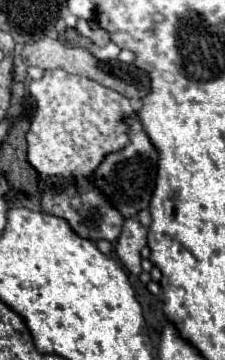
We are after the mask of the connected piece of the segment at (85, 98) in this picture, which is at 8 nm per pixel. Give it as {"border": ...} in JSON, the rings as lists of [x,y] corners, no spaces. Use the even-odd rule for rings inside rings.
{"border":[[[45,70],[41,80],[29,84],[29,92],[37,102],[37,110],[27,132],[27,160],[39,174],[41,210],[67,220],[81,238],[117,242],[125,218],[95,186],[93,172],[105,156],[129,144],[129,124],[125,120],[135,116],[131,100],[65,70]]]}

